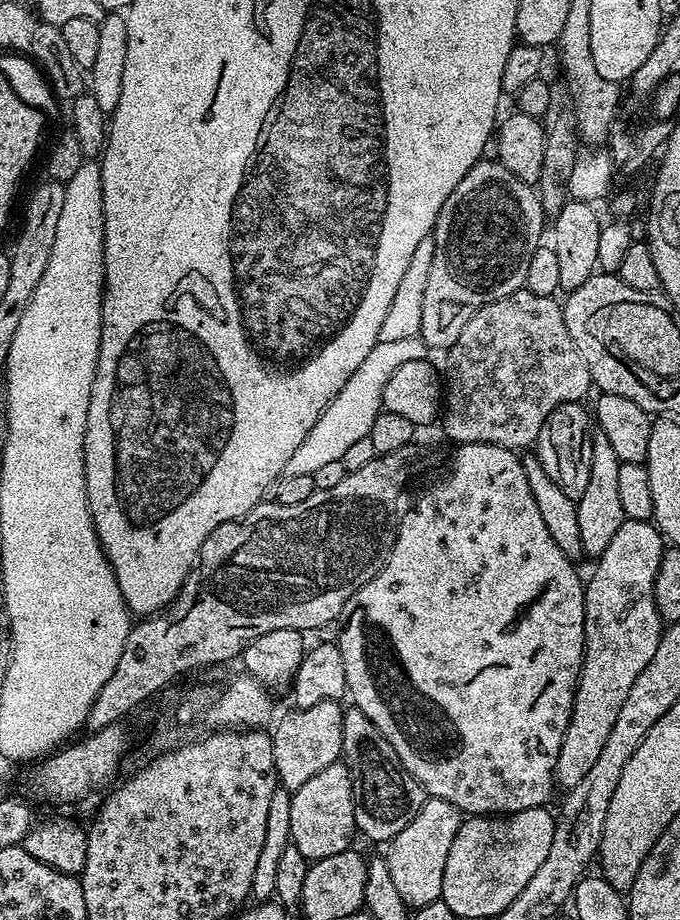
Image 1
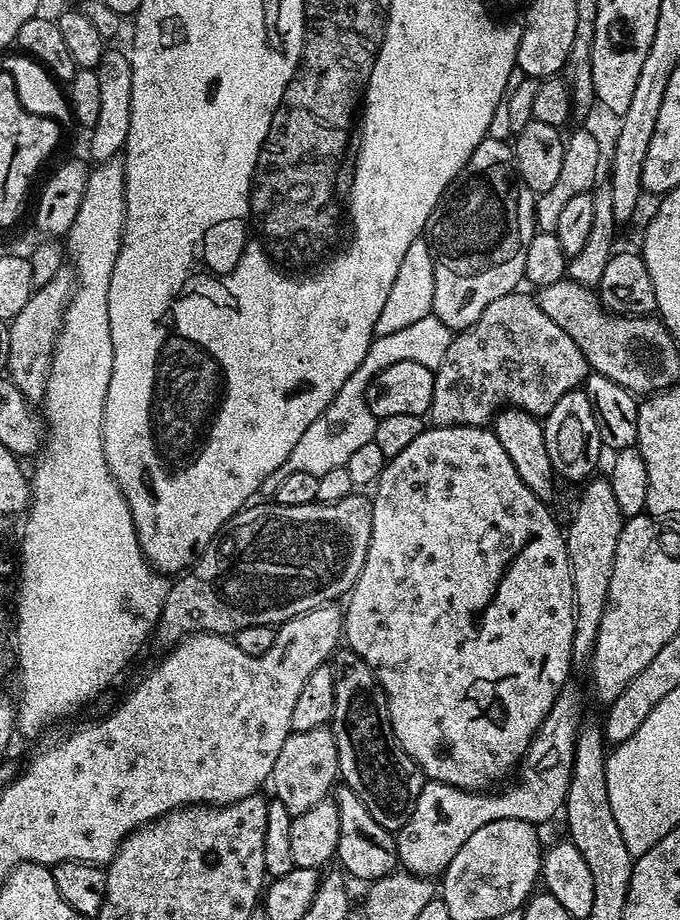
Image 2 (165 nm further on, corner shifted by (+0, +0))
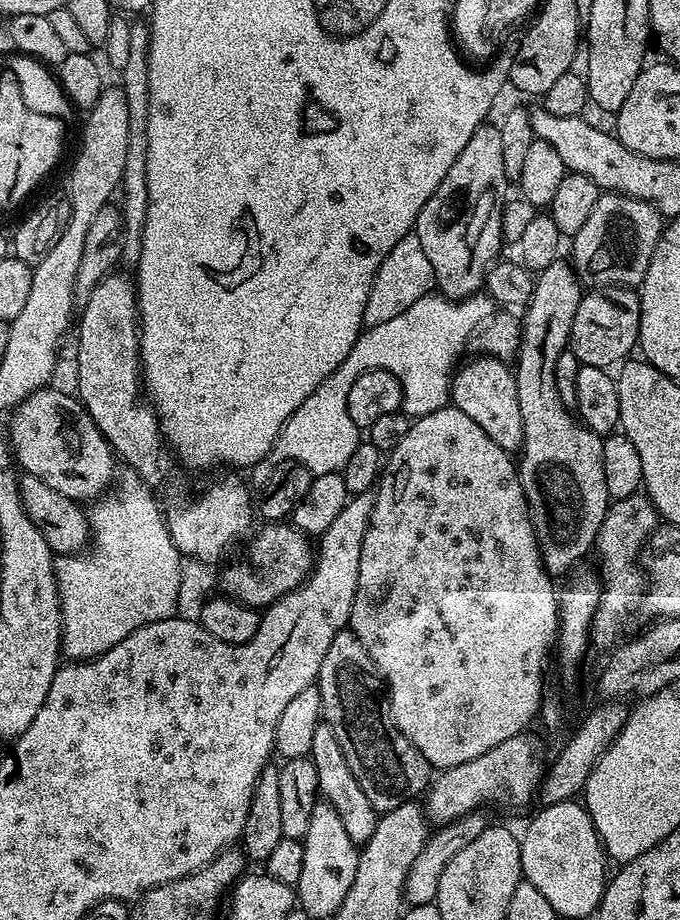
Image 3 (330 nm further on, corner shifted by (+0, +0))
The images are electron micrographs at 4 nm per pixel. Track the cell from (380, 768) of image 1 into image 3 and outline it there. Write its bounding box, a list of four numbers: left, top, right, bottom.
[318,630,430,814]

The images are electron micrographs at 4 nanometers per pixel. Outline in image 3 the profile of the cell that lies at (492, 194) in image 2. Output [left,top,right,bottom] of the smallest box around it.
[414,122,510,300]

